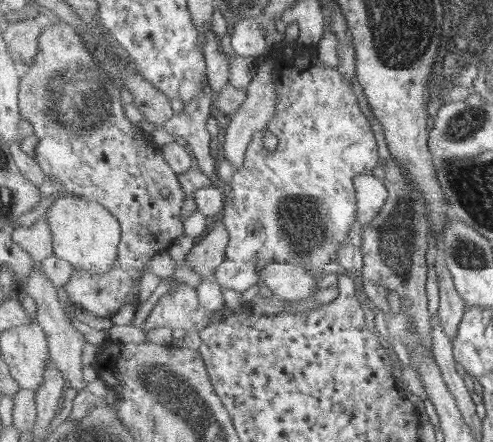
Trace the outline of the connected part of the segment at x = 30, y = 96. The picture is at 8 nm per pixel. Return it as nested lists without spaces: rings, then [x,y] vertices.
[[[44,21],[45,29],[44,34],[39,38],[39,56],[35,59],[35,62],[31,65],[31,70],[23,78],[23,86],[21,86],[21,102],[23,117],[28,120],[35,127],[35,134],[39,136],[39,145],[36,149],[36,160],[39,162],[44,173],[52,175],[55,181],[59,181],[62,184],[62,188],[65,188],[69,193],[73,193],[77,197],[81,196],[81,199],[89,202],[100,203],[105,208],[112,211],[114,215],[119,219],[122,226],[122,239],[119,245],[120,256],[117,261],[113,263],[113,269],[105,271],[105,273],[90,273],[86,270],[73,269],[69,275],[69,279],[64,285],[64,290],[73,305],[76,305],[75,311],[82,309],[81,316],[90,315],[95,317],[113,316],[123,308],[127,306],[129,302],[129,296],[135,294],[138,290],[141,290],[141,276],[147,274],[147,266],[153,262],[150,258],[155,258],[157,254],[166,252],[173,246],[173,241],[177,240],[179,236],[185,234],[183,230],[183,218],[181,218],[181,212],[183,212],[183,206],[187,201],[187,194],[184,192],[181,181],[179,181],[178,174],[173,172],[173,168],[167,164],[167,160],[163,158],[163,154],[158,147],[149,139],[149,135],[143,134],[139,128],[133,122],[127,120],[125,116],[125,108],[123,108],[123,102],[121,102],[121,92],[123,91],[122,81],[111,71],[110,66],[106,65],[103,54],[96,50],[95,53],[89,53],[89,46],[85,44],[85,40],[79,37],[75,27],[72,28],[69,24],[63,21],[57,22],[55,25],[48,25]]]

